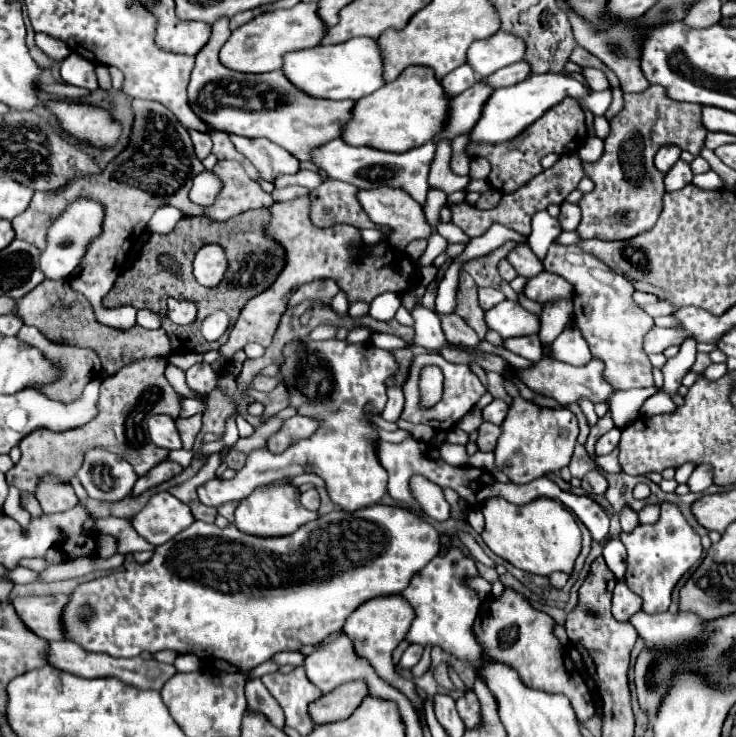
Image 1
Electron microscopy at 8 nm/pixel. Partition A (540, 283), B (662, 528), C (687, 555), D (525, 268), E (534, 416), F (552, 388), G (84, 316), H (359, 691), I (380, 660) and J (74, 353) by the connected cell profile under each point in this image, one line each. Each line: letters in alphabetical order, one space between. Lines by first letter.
A
B C
D
E
F
G
H
I
J

